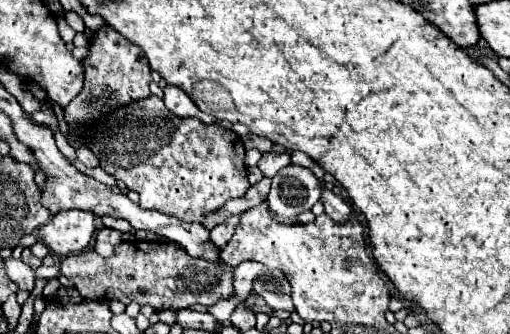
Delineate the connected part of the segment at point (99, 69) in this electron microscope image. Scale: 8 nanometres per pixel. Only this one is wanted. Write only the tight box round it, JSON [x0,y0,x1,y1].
[63,29,151,149]

